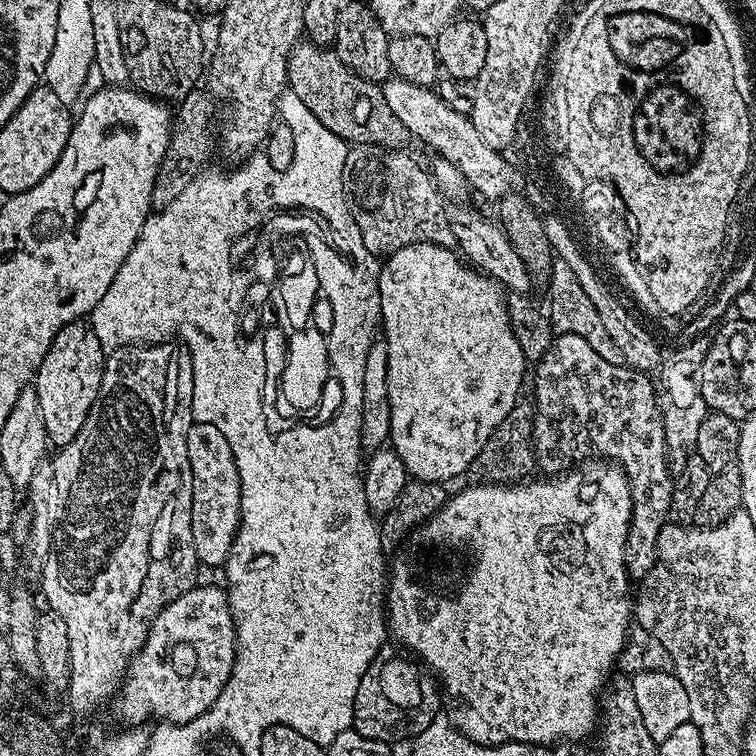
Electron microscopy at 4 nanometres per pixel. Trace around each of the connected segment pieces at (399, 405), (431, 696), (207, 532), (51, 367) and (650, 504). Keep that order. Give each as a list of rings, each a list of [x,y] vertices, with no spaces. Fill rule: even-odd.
[[[411,244],[383,261],[380,270],[380,318],[382,339],[386,342],[388,355],[386,382],[390,390],[390,447],[396,451],[398,458],[402,458],[408,475],[413,480],[444,484],[455,476],[462,475],[463,472],[465,475],[471,469],[474,458],[478,458],[478,450],[482,450],[490,434],[494,434],[498,422],[502,422],[502,418],[510,414],[510,410],[522,396],[520,387],[524,384],[526,361],[518,339],[511,330],[505,289],[491,276],[486,276],[465,263],[451,248],[443,248],[437,244]]]
[[[376,656],[366,674],[362,674],[352,711],[352,728],[358,734],[381,740],[383,744],[395,745],[396,740],[412,742],[441,715],[442,688],[435,675],[423,663],[404,656]]]
[[[193,422],[186,438],[186,454],[190,458],[190,474],[194,482],[192,491],[192,533],[194,534],[194,554],[201,565],[219,569],[228,560],[230,546],[240,528],[240,479],[230,450],[230,442],[218,426]]]
[[[64,323],[52,339],[50,350],[46,358],[42,358],[42,366],[34,377],[49,445],[63,446],[74,442],[78,430],[82,430],[82,422],[86,422],[86,414],[90,414],[90,406],[94,406],[100,389],[105,359],[105,349],[100,347],[91,323]]]
[[[562,333],[555,337],[552,345],[546,350],[545,356],[534,364],[534,370],[536,370],[536,396],[534,395],[534,411],[532,414],[532,442],[536,450],[537,457],[544,458],[544,456],[549,456],[550,459],[556,460],[560,456],[560,448],[564,451],[564,456],[568,460],[576,460],[581,456],[581,461],[588,462],[593,458],[599,458],[604,462],[615,462],[621,469],[626,466],[632,466],[638,464],[638,466],[632,466],[632,472],[636,468],[636,476],[642,476],[640,480],[636,482],[650,482],[648,486],[648,498],[646,496],[632,496],[632,521],[628,527],[628,537],[626,538],[626,550],[624,551],[624,561],[626,562],[626,570],[628,571],[629,577],[633,581],[639,582],[643,580],[646,574],[650,574],[650,570],[654,566],[654,562],[658,558],[658,534],[662,534],[665,524],[669,523],[670,517],[668,511],[670,510],[670,502],[672,501],[672,481],[674,479],[674,473],[668,468],[668,455],[666,454],[666,434],[664,433],[664,427],[662,426],[662,414],[660,413],[660,408],[656,405],[656,385],[654,383],[653,377],[651,375],[637,372],[635,368],[630,368],[625,366],[623,363],[615,364],[614,362],[606,362],[606,358],[602,358],[601,355],[597,353],[586,342],[585,339],[578,337],[575,334]],[[628,446],[638,446],[636,450],[630,448],[628,454],[626,454],[626,448]],[[646,454],[646,460],[642,458],[642,462],[630,458],[630,456],[644,456]]]

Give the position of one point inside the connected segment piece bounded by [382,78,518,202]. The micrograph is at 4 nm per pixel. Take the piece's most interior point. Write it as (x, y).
(450, 132)

